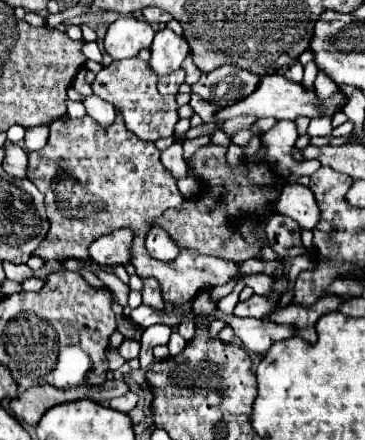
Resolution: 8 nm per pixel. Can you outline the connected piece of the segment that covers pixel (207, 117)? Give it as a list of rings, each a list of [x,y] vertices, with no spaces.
[[[191,94],[189,106],[193,108],[195,114],[199,114],[199,116],[203,118],[203,122],[213,122],[213,120],[211,120],[211,114],[213,114],[215,110],[219,110],[219,106],[215,106],[215,104],[211,104],[211,102],[199,98],[197,94]]]

